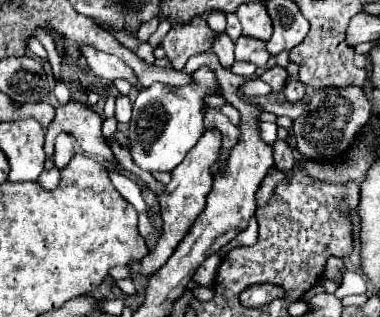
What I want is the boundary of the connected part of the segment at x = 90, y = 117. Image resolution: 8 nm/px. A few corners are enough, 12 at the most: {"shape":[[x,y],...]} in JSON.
{"shape":[[81,101],[57,105],[45,134],[46,157],[67,131],[85,155],[113,159],[101,135],[103,119]]}

